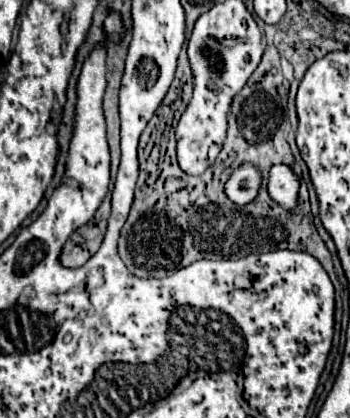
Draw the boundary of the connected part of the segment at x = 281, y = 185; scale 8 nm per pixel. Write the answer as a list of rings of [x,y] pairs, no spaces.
[[[272,165],[270,167],[270,177],[268,177],[268,195],[274,203],[278,203],[284,209],[294,209],[298,205],[298,191],[300,191],[300,181],[296,173],[284,165]]]

